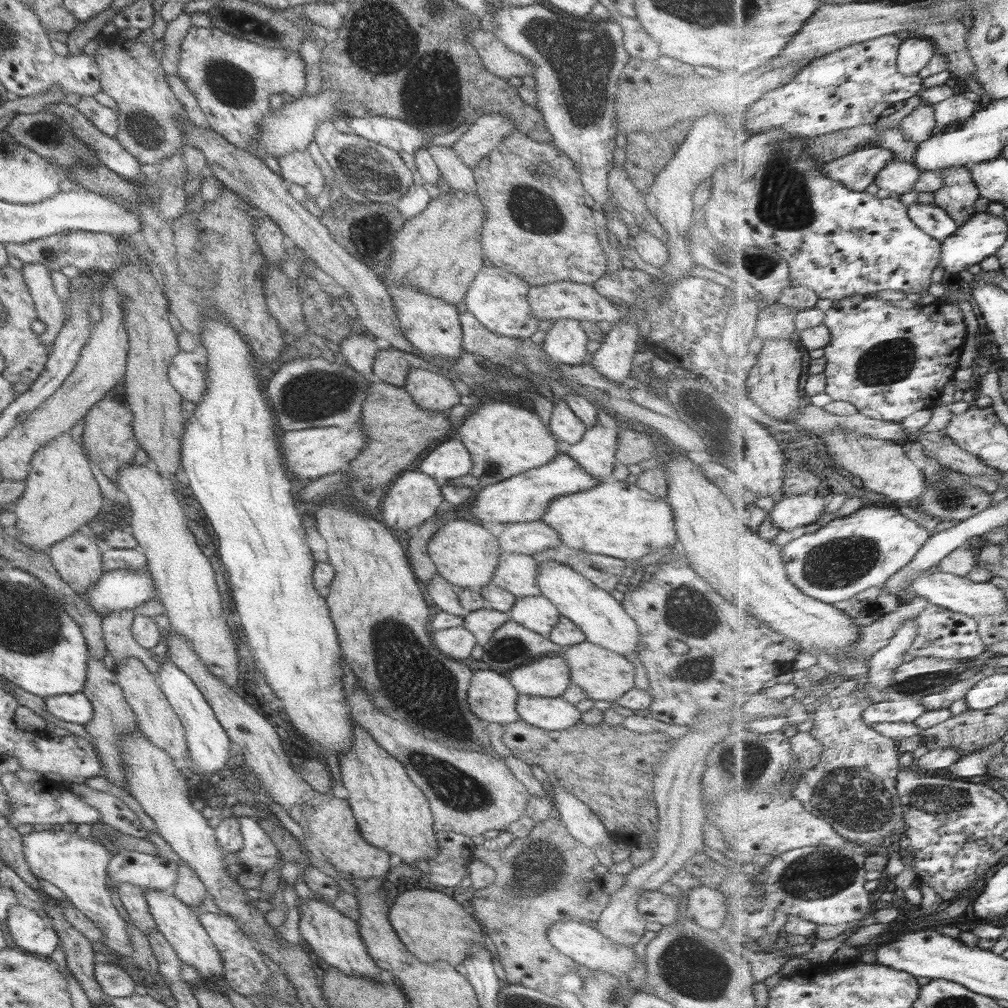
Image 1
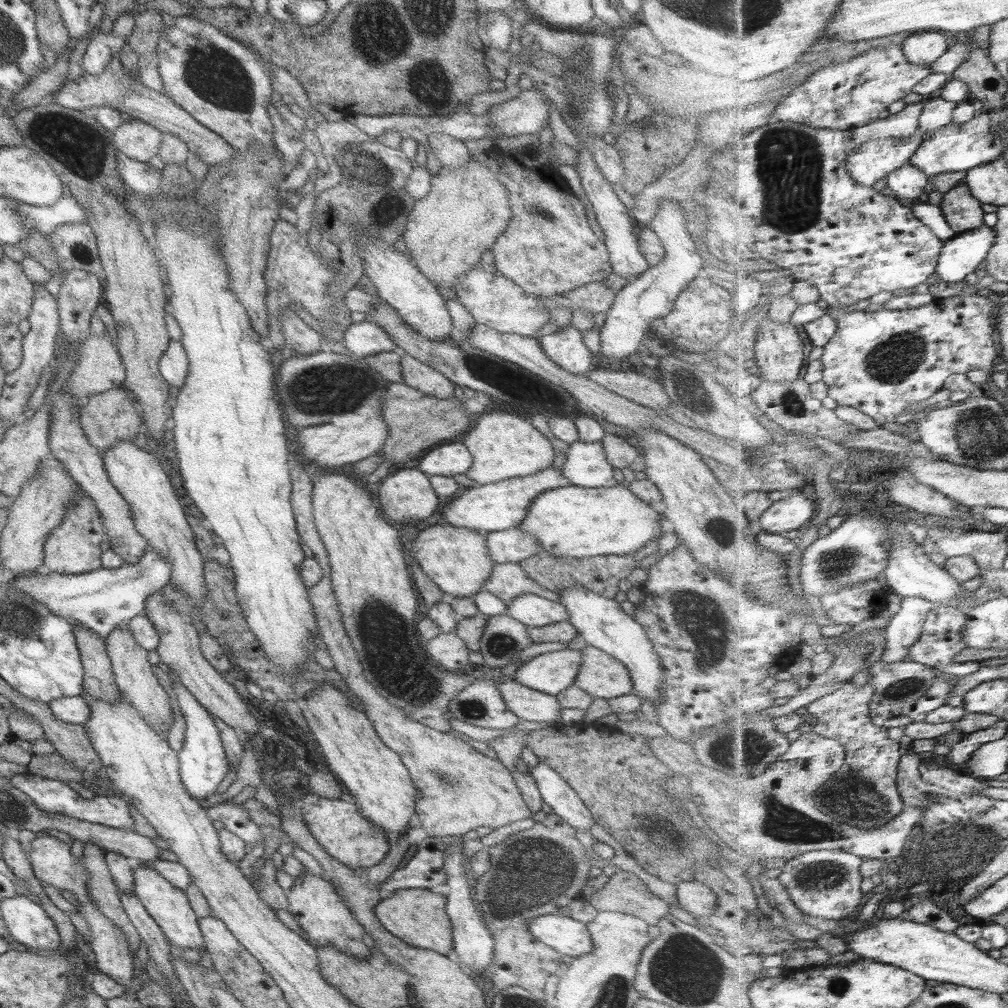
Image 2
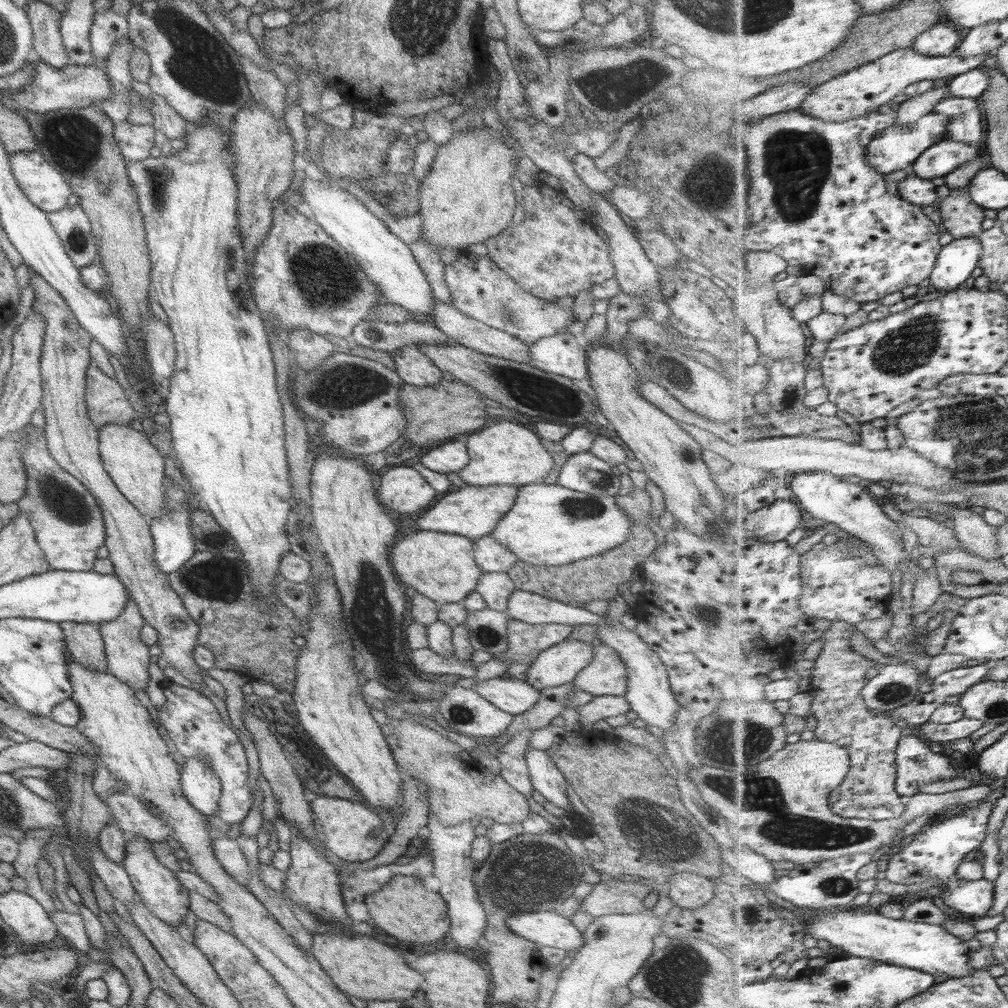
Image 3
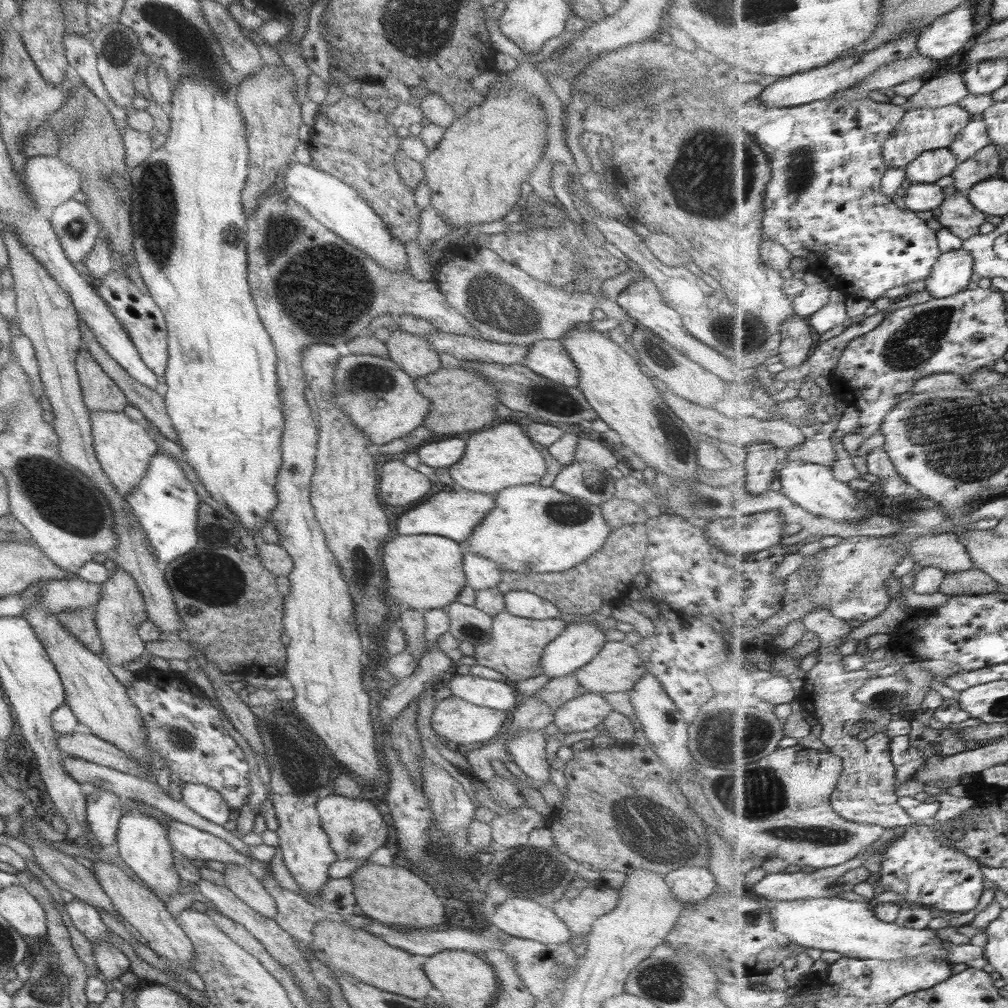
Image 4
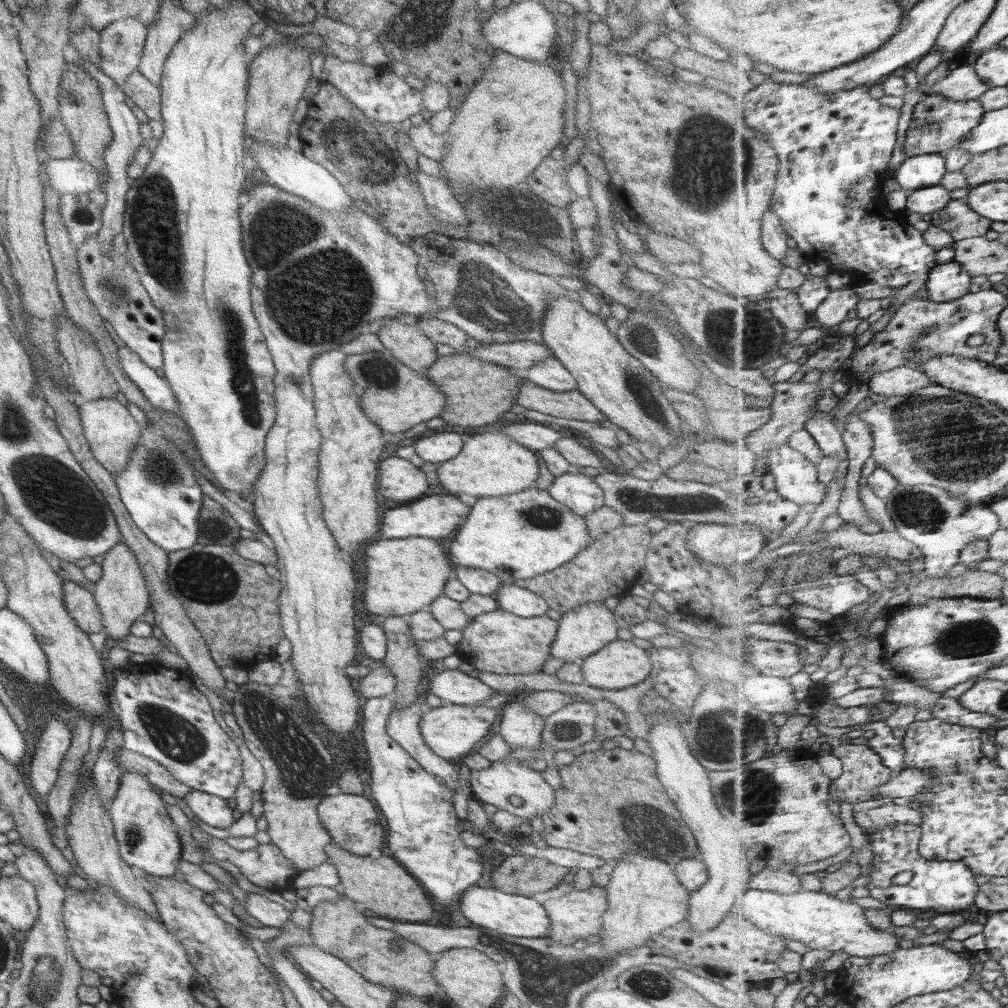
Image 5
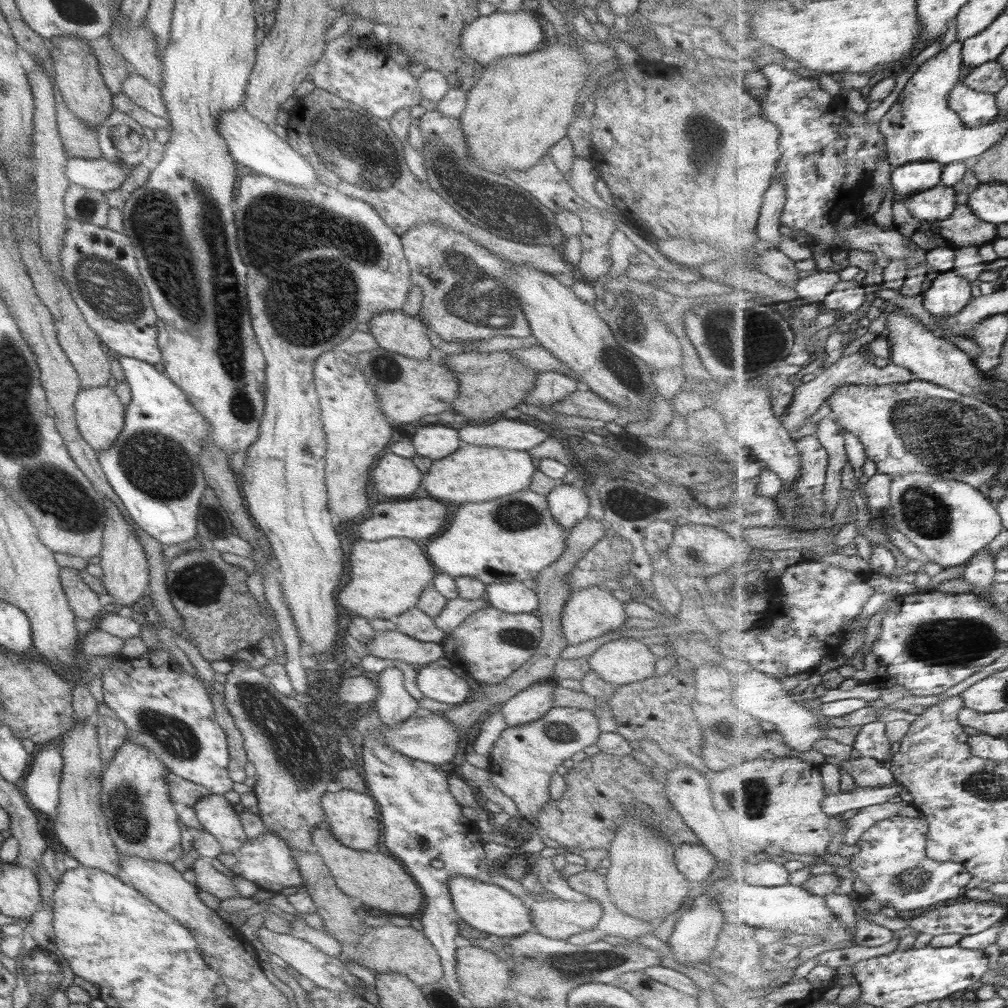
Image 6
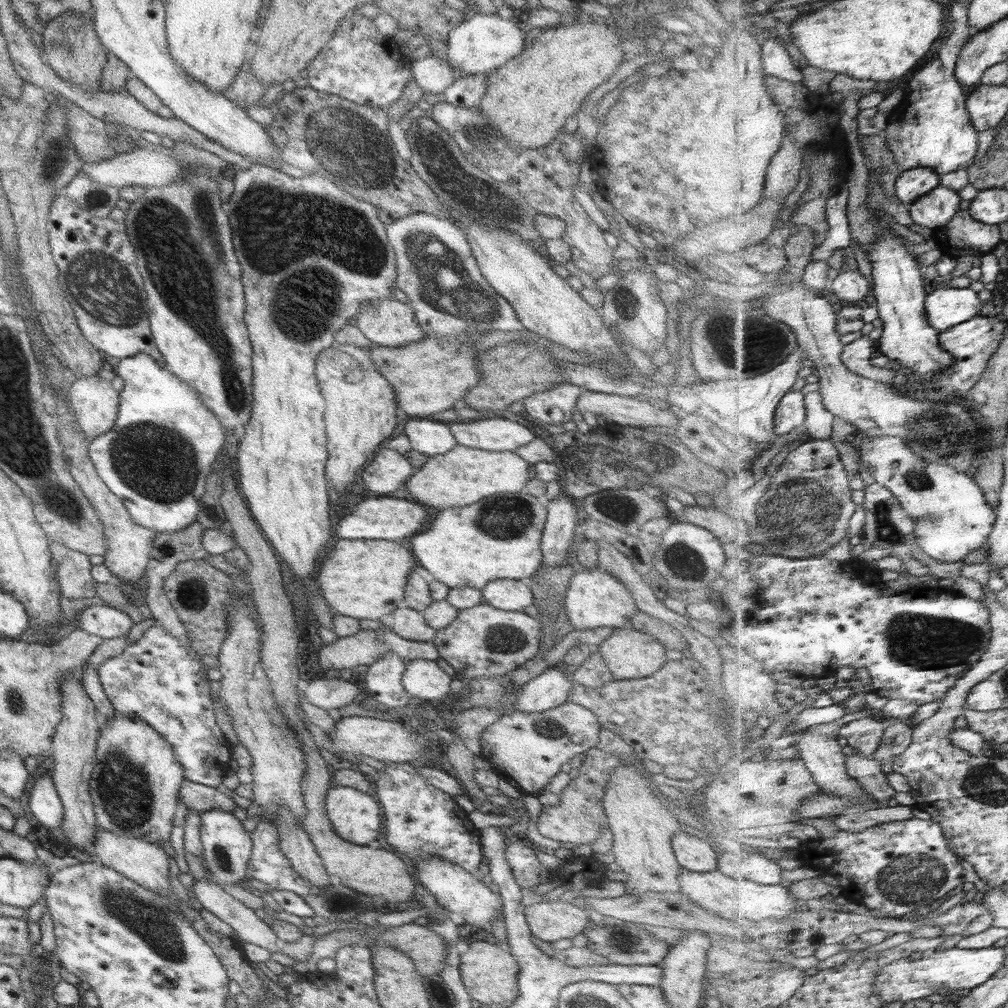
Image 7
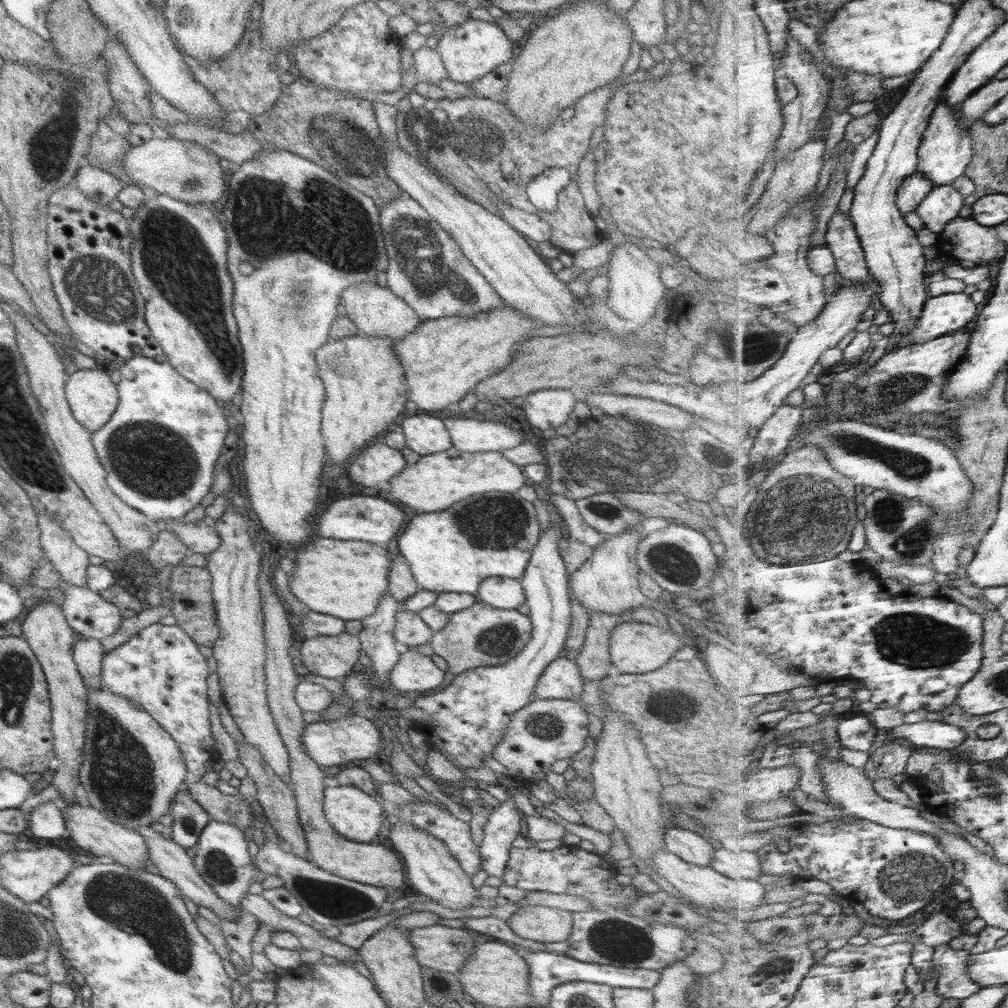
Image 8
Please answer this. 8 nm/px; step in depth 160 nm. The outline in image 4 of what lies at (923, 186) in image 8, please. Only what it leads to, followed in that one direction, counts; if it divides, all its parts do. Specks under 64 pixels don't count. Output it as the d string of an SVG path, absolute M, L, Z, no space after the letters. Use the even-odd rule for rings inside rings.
M938 148L919 155L904 170L913 183L933 184L945 176L952 176L959 163L957 155L950 148Z

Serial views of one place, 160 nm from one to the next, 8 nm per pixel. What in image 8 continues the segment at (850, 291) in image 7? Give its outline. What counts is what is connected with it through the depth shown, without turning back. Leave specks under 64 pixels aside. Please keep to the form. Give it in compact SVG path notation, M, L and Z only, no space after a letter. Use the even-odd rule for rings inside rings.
M837 210L837 214L829 220L826 239L836 258L839 284L863 283L871 277L866 252L850 214L843 216Z

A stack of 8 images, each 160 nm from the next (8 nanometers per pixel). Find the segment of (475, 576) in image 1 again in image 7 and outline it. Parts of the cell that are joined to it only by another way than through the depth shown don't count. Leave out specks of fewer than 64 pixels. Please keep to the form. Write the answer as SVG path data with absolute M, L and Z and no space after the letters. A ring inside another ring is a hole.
M338 539L317 568L315 580L329 608L339 615L380 621L402 606L407 575L416 568L410 550L388 540Z

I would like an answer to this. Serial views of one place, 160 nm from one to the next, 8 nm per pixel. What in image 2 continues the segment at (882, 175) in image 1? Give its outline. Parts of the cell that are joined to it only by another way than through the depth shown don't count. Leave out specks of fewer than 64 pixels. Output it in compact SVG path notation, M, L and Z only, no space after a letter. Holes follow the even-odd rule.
M909 163L886 176L886 184L899 198L925 199L925 186L930 176L920 168Z

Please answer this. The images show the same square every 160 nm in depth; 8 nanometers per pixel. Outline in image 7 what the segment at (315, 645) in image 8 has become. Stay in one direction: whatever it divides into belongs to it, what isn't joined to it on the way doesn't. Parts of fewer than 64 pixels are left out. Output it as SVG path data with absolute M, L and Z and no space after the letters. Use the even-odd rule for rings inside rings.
M369 629L367 631L359 630L351 636L337 637L335 642L324 644L321 649L317 651L317 660L319 667L325 671L328 669L354 669L355 666L359 666L359 664L363 664L363 666L373 664L373 662L380 658L385 652L392 652L392 654L400 658L405 664L417 659L435 661L436 658L440 657L435 645L430 642L405 640L405 638L401 638L397 636L397 634L393 634L393 632L385 631L379 634L376 633L375 630Z

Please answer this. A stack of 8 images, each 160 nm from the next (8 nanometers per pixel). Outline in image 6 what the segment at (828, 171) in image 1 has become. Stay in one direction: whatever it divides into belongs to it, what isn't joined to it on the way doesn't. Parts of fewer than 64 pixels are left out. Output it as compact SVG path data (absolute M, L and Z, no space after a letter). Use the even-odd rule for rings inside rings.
M962 83L948 94L948 105L959 114L963 124L971 129L993 123L1001 112L997 94L975 91Z

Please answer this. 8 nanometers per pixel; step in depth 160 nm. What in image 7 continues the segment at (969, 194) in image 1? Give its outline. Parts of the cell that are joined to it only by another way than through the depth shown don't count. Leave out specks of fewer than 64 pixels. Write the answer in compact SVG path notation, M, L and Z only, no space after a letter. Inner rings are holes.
M960 210L950 224L934 231L938 246L953 257L977 256L993 252L1002 243L998 225L975 220L968 210Z

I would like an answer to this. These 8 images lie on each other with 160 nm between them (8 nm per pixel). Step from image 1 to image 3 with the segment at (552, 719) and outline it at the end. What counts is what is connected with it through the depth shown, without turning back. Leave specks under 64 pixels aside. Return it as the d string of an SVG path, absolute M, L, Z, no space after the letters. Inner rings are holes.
M494 677L484 681L477 681L472 688L495 708L515 717L534 707L539 698L535 690L524 680L515 678L500 679Z

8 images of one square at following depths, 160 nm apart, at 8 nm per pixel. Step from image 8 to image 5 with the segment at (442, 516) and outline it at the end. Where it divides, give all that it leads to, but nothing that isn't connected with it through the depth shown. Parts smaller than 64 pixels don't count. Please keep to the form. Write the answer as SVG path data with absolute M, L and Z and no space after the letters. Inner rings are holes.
M526 487L509 496L477 499L446 553L454 568L479 568L491 572L503 584L510 584L513 580L534 578L569 562L590 541L584 516L557 504L546 490Z

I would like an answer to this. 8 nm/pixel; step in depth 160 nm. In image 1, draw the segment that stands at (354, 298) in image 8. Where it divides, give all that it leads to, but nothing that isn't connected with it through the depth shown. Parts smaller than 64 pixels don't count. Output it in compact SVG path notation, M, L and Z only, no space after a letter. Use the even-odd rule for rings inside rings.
M412 368L406 376L402 389L412 398L417 408L433 413L448 413L449 409L459 403L459 394L453 387L453 382L436 373L436 369Z

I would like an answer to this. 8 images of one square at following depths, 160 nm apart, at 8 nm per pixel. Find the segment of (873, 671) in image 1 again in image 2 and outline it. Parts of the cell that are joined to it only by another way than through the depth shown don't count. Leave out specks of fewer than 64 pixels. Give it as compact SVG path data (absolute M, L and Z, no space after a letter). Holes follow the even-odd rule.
M904 598L902 609L889 620L886 626L886 644L880 660L883 663L906 661L911 647L924 631L924 622L935 606L926 598Z

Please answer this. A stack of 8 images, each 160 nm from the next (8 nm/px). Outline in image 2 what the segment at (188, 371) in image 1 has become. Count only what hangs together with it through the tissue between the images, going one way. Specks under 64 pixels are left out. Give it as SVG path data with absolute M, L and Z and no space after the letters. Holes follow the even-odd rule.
M170 340L158 360L158 371L168 386L180 388L187 376L188 360L179 341Z

